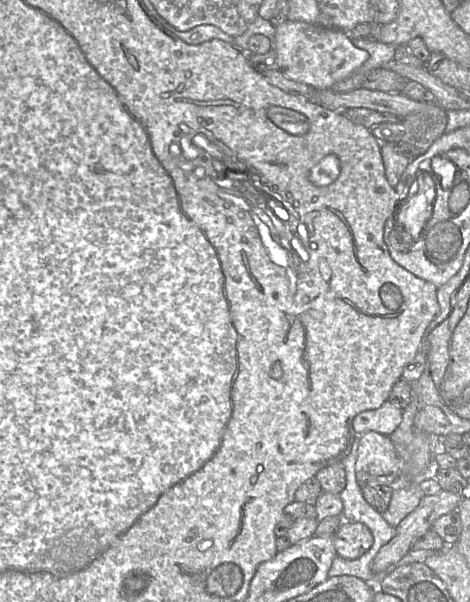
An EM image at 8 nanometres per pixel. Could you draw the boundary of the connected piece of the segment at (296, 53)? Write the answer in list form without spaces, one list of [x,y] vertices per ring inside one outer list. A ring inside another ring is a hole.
[[[286,20],[276,26],[272,39],[278,70],[288,79],[304,83],[315,90],[326,90],[350,77],[369,58],[367,51],[355,47],[349,34],[336,28]]]

